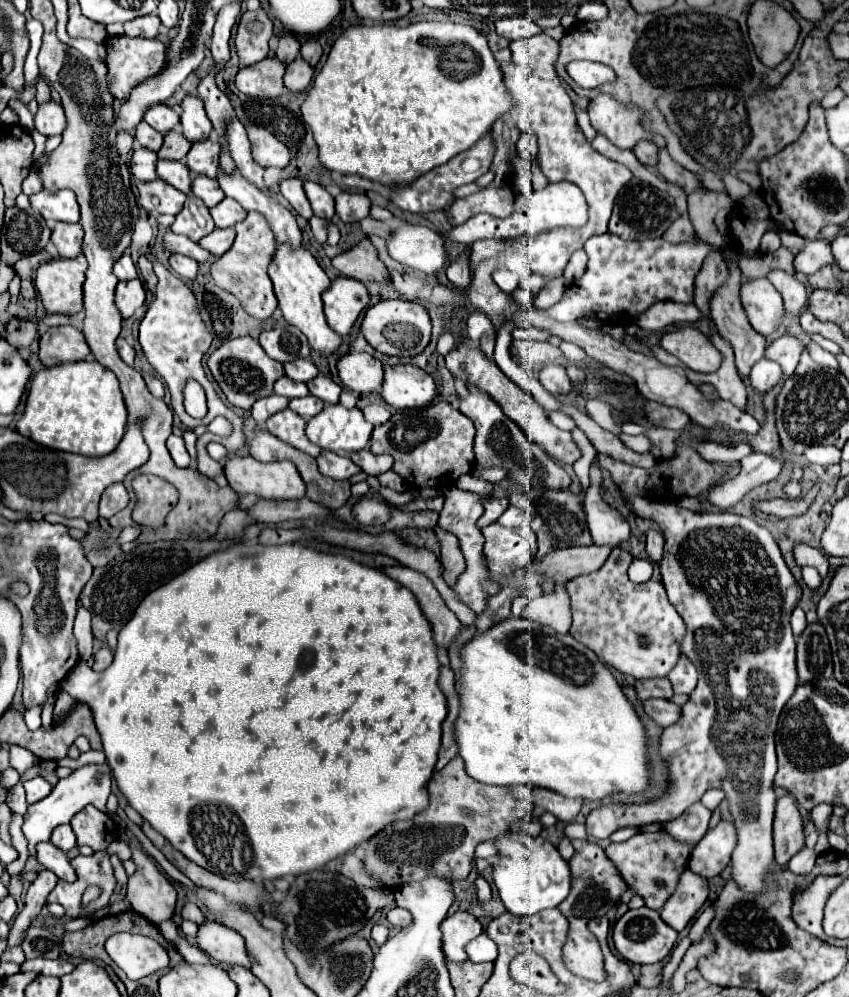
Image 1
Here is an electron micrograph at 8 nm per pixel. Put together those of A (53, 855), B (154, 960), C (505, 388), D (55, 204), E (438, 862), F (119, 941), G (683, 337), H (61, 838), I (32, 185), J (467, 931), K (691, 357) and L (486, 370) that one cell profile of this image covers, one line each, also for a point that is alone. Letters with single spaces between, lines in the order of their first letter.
A
B F
C L
D
E
G K
H
I
J

